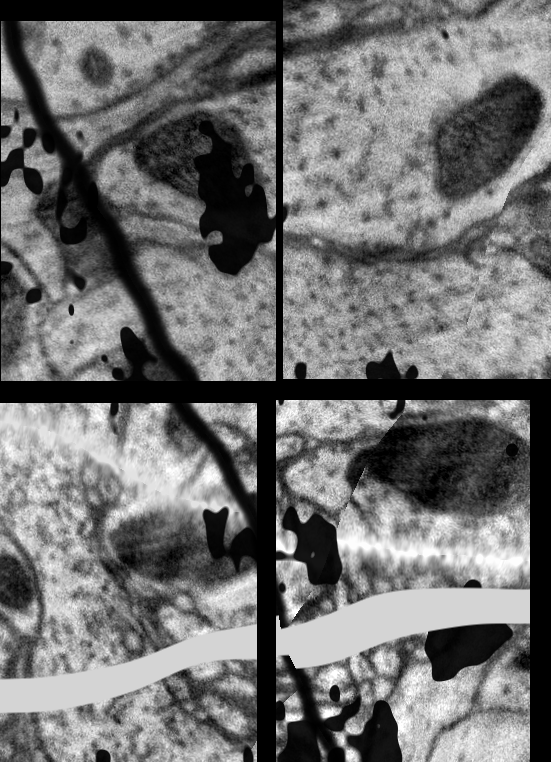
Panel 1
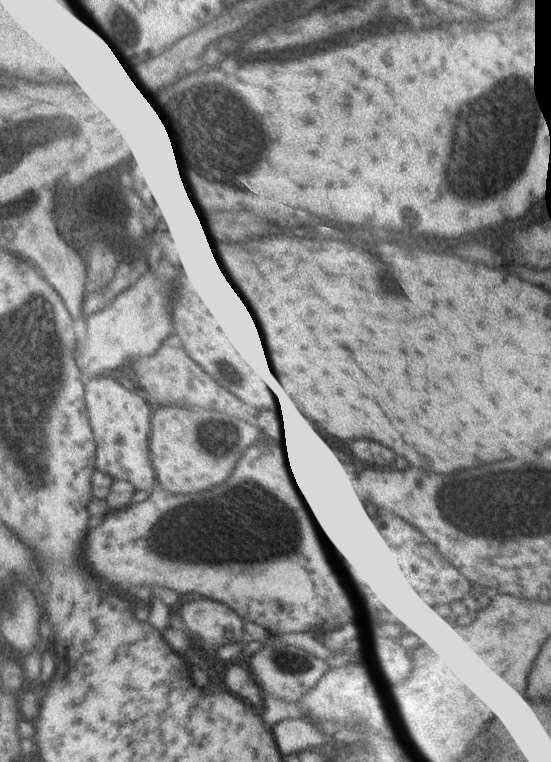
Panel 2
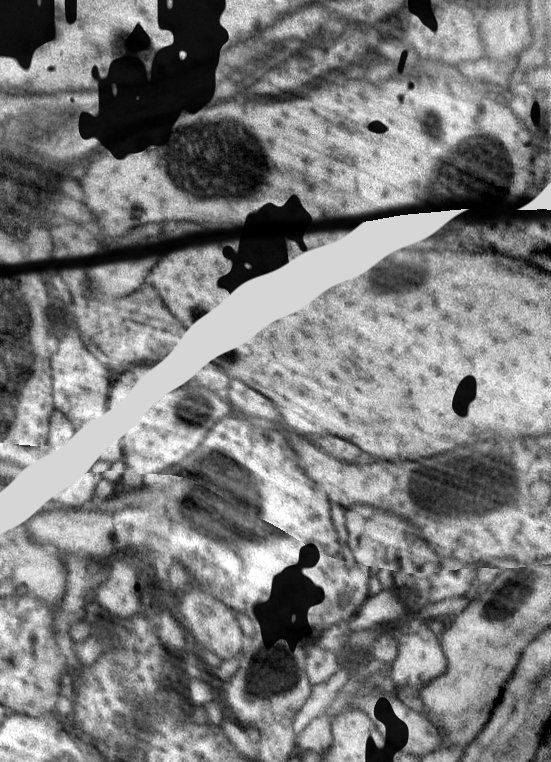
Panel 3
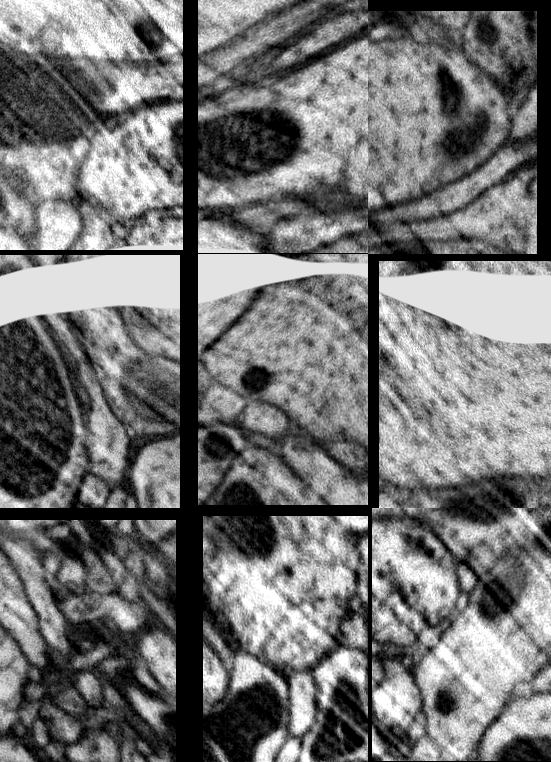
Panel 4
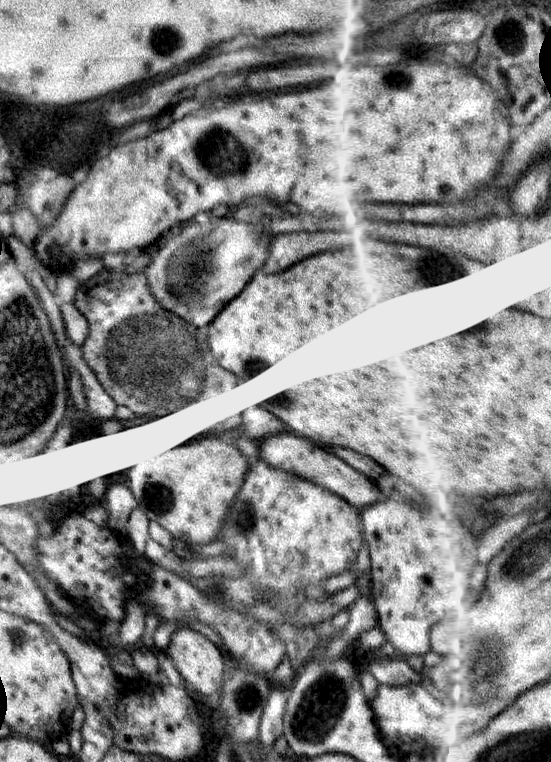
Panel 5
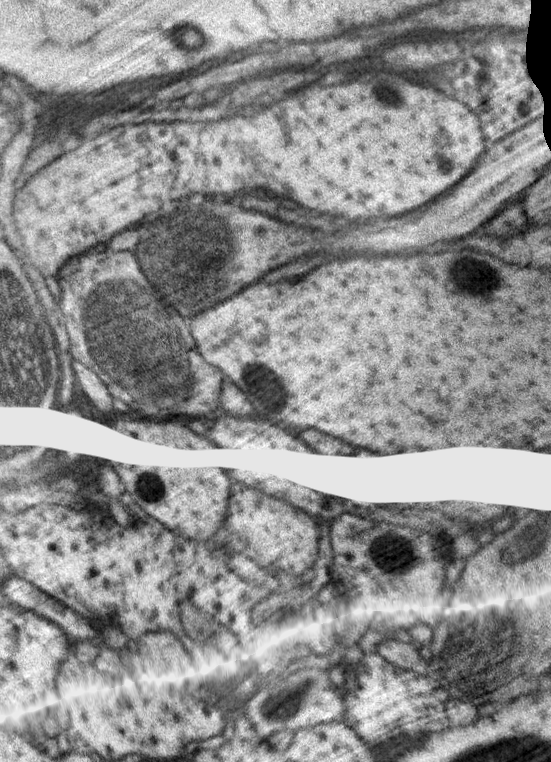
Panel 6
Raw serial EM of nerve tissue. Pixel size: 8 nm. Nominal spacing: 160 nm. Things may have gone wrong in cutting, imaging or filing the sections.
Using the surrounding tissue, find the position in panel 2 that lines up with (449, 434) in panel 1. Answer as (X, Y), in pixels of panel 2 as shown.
(506, 472)

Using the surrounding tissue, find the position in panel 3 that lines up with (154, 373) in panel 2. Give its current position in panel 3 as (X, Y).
(118, 324)

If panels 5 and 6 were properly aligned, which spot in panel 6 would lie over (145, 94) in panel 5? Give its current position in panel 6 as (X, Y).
(148, 82)

